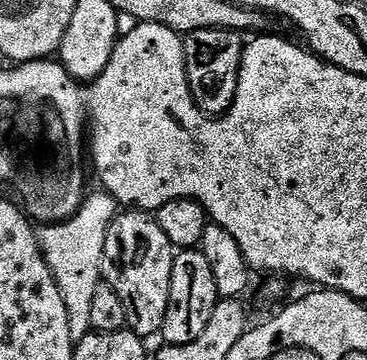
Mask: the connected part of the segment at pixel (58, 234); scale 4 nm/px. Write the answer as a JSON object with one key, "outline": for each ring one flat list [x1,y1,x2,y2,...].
{"outline":[[112,195,84,196,83,202,77,208,76,215,70,215,64,221,58,221,44,228,40,232,41,249,45,252,45,259,53,271,55,281,63,293,63,301,67,305,69,324,74,340,81,339,90,334,91,328,91,301,95,297,95,289,102,282,101,258,105,234,109,225,119,214,119,204]]}

